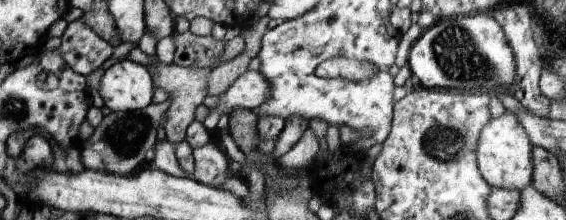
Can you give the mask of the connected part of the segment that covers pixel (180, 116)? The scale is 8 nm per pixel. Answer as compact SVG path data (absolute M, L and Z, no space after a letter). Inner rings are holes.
M158 60L157 85L169 93L171 106L167 110L166 140L175 145L186 141L186 131L194 121L195 109L206 95L206 78L213 69L164 66Z

